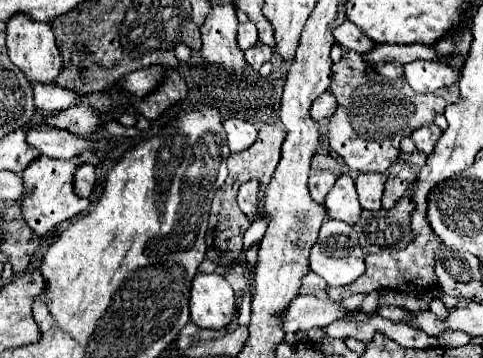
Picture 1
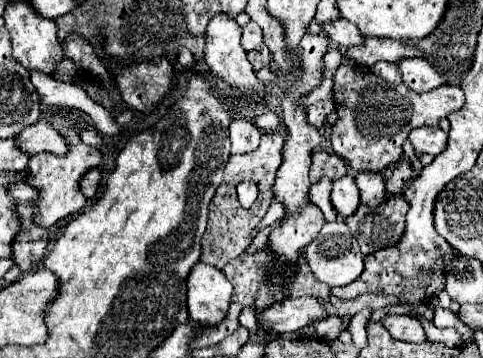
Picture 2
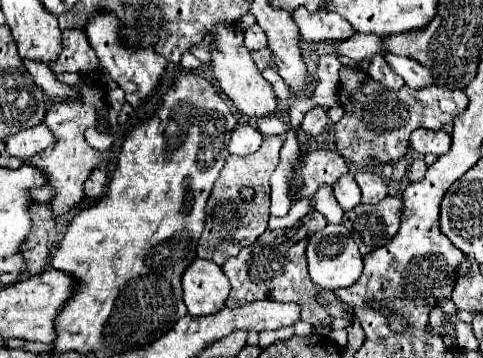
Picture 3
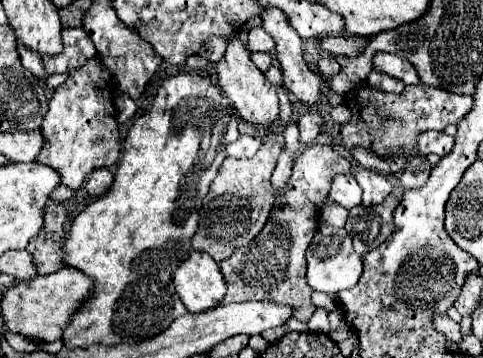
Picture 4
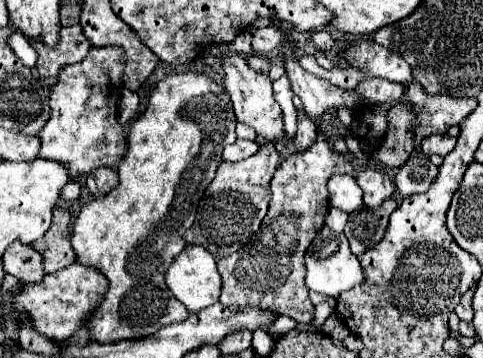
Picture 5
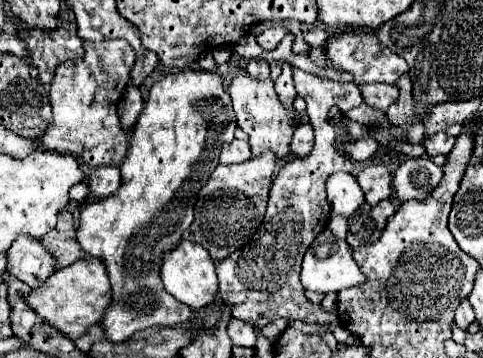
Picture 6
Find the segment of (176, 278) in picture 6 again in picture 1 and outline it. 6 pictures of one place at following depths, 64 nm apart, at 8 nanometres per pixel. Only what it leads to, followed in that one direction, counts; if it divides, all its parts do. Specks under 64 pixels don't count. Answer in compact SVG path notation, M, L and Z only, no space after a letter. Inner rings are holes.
M196 272L190 290L190 320L200 328L224 328L236 312L232 286L218 272Z

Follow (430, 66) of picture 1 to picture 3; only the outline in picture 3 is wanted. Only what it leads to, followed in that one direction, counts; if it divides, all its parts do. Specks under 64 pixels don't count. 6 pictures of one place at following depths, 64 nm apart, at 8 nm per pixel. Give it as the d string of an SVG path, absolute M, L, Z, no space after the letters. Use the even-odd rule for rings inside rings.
M386 54L384 60L392 68L392 72L396 72L398 76L404 78L404 82L410 88L424 88L424 86L430 86L432 84L432 76L416 60L404 58L404 56L394 56L394 54Z

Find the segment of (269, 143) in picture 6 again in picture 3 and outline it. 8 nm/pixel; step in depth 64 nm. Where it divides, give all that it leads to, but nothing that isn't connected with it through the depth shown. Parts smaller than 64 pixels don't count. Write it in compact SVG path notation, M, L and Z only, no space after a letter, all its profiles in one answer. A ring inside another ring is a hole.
M216 26L214 32L218 48L212 52L212 70L224 94L236 104L236 108L248 118L264 118L276 112L276 94L270 82L266 82L256 68L250 50L244 46L244 36L236 26Z

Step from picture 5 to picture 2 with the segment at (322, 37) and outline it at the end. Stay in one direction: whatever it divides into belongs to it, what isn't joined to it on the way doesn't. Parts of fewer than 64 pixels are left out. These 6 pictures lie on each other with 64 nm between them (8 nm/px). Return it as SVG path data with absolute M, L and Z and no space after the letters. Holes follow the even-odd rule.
M364 36L364 44L360 44L360 48L348 48L346 54L364 66L374 66L378 60L396 62L400 58L420 56L420 52L410 44L402 44L398 40L376 40L372 36Z

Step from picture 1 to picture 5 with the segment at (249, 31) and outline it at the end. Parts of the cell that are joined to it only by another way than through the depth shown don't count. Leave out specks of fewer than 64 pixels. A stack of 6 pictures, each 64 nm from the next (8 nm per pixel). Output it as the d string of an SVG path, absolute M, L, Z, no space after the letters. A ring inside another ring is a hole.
M262 28L252 36L252 48L256 54L268 54L284 40L284 32L278 28Z

